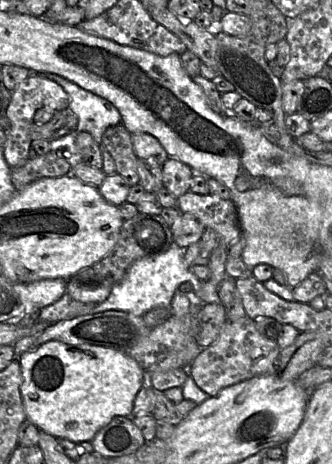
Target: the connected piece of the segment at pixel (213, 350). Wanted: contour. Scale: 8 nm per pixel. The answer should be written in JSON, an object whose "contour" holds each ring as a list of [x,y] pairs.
{"contour":[[[226,275],[217,292],[226,309],[226,322],[217,339],[203,348],[188,368],[188,374],[209,397],[215,397],[222,389],[242,381],[278,373],[277,362],[281,351],[276,340],[262,335],[256,328],[255,320],[247,316],[234,278]]]}

